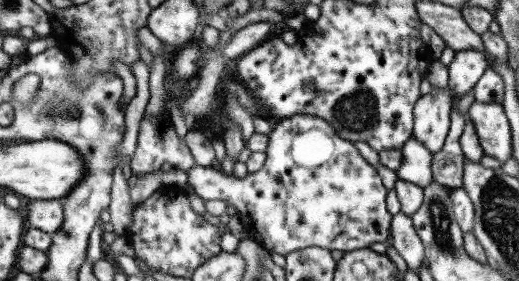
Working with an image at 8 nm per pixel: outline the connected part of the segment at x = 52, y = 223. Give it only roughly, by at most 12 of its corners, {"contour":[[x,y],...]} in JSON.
{"contour":[[60,199],[26,200],[26,225],[52,235]]}

